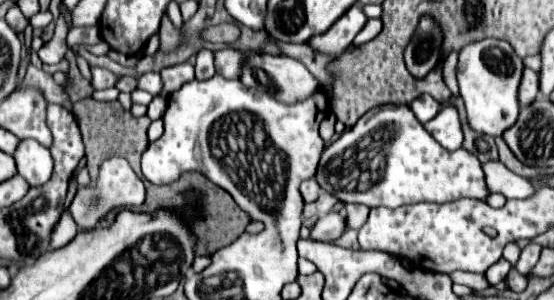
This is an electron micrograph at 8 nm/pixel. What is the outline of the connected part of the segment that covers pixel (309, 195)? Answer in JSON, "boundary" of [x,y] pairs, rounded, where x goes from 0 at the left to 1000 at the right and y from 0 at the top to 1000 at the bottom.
{"boundary":[[[556,597],[556,603],[549,603],[549,610],[542,617],[542,643],[545,643],[549,677],[563,677],[563,670],[574,663],[578,623],[574,623],[574,610],[570,610],[567,597]]]}

